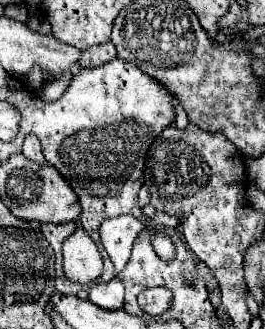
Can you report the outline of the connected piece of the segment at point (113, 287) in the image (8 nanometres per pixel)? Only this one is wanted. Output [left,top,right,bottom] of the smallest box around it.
[90,279,124,311]

